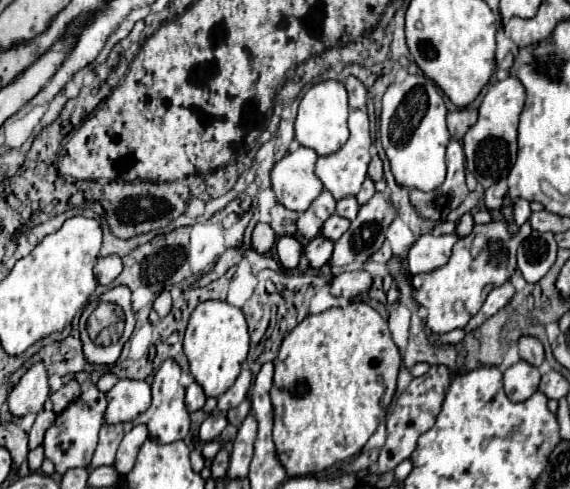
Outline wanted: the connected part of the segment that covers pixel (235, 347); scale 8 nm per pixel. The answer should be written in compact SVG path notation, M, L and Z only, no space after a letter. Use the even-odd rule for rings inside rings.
M209 299L199 303L189 317L183 349L191 365L191 375L205 389L205 395L223 395L237 379L241 365L249 353L249 333L243 311L239 307L229 305L227 301Z

